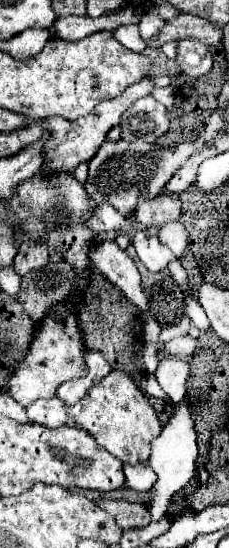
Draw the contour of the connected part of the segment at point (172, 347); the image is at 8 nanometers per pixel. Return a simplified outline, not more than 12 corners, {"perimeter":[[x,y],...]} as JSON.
{"perimeter":[[177,336],[163,346],[165,352],[185,360],[193,358],[199,340]]}

